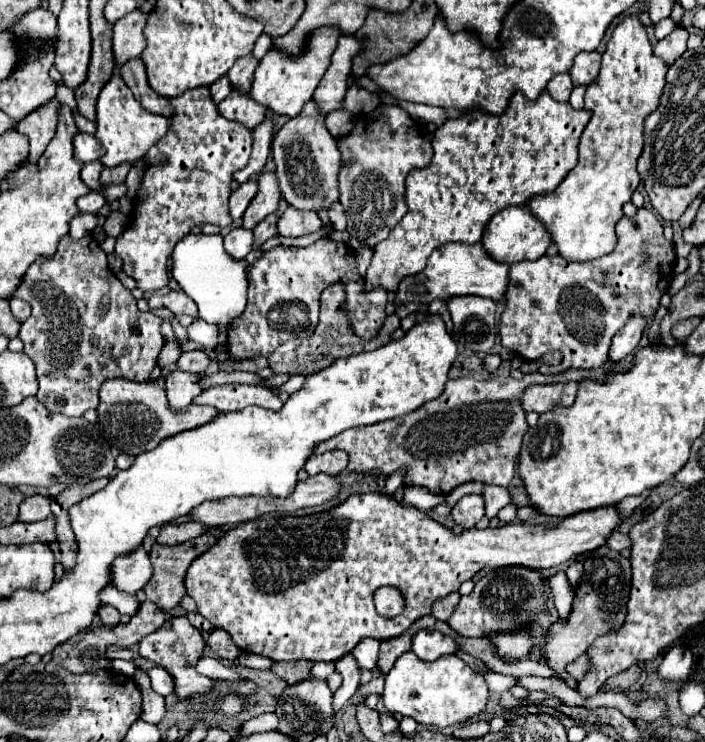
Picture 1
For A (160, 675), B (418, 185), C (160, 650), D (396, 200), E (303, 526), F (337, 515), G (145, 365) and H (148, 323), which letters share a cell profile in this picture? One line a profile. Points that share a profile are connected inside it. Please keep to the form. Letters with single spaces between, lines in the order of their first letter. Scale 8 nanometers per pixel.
A
B
C
D
E F
G H

